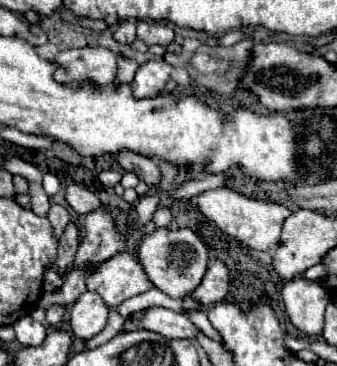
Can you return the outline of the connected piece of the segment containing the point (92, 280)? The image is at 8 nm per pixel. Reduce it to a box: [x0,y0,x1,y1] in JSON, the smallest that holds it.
[87,250,153,308]

